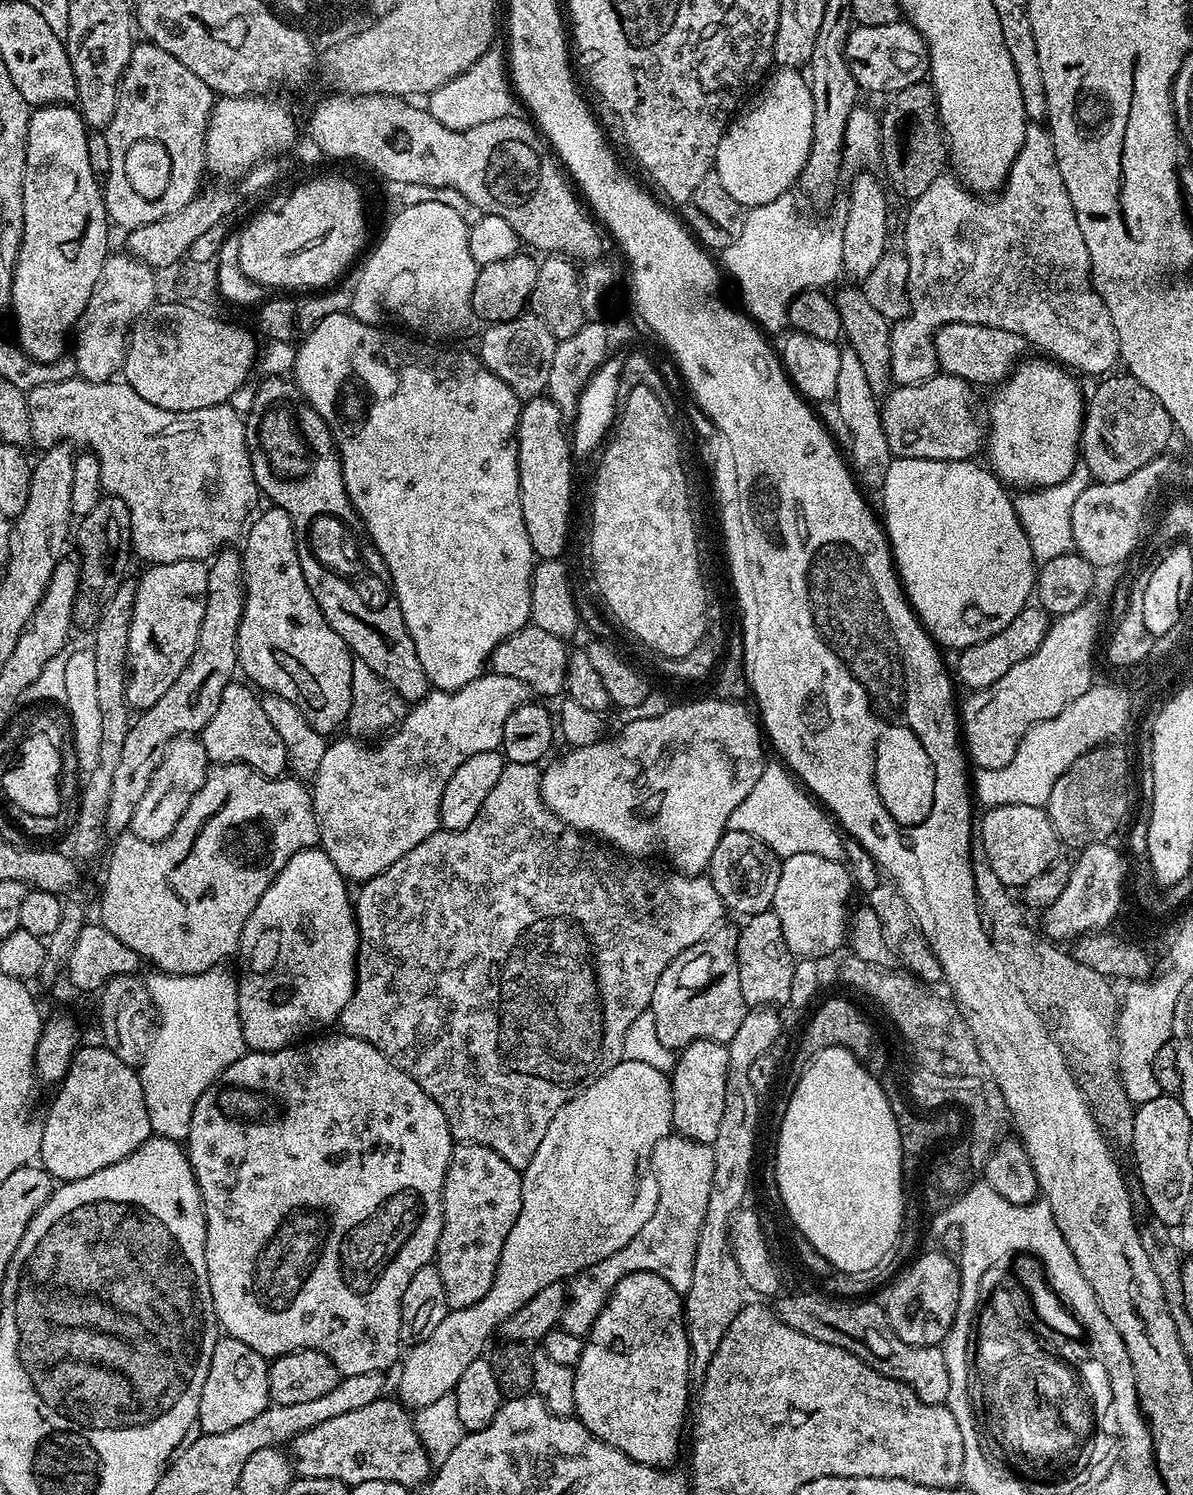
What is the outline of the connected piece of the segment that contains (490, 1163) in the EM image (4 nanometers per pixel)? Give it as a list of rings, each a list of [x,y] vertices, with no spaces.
[[[472,1144],[472,1240],[458,1242],[456,1236],[440,1236],[434,1257],[438,1274],[442,1274],[442,1286],[446,1286],[449,1309],[474,1306],[474,1302],[486,1298],[486,1290],[490,1290],[502,1258],[506,1234],[518,1222],[521,1210],[521,1173],[502,1154]]]

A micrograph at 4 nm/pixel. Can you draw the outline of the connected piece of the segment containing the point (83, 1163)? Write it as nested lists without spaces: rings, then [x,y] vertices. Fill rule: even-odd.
[[[81,1047],[55,1092],[44,1124],[42,1120],[38,1157],[53,1181],[90,1178],[90,1174],[125,1160],[153,1135],[139,1071],[106,1047]]]

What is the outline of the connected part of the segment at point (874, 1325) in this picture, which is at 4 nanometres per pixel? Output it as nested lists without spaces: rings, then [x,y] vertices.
[[[819,1291],[792,1292],[789,1296],[783,1296],[775,1301],[777,1304],[774,1304],[774,1311],[782,1322],[786,1322],[786,1326],[794,1326],[794,1330],[810,1334],[810,1338],[818,1338],[818,1342],[850,1350],[850,1354],[862,1358],[862,1362],[878,1370],[878,1374],[910,1386],[914,1394],[918,1394],[918,1398],[922,1398],[924,1402],[947,1404],[950,1373],[946,1370],[943,1347],[910,1346],[902,1342],[902,1338],[894,1334],[888,1316],[879,1303],[871,1304],[868,1298],[849,1302],[847,1299],[835,1299]]]

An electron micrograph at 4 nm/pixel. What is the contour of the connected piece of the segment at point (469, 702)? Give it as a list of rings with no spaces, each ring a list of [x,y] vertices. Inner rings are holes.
[[[488,670],[456,692],[429,691],[423,700],[409,707],[407,716],[399,721],[395,731],[385,735],[376,742],[381,744],[373,748],[367,748],[364,745],[367,743],[356,738],[333,739],[326,754],[322,754],[318,774],[310,781],[310,791],[320,831],[319,847],[324,849],[330,862],[338,866],[345,881],[363,882],[382,874],[382,870],[386,870],[386,866],[394,866],[402,854],[410,854],[418,842],[426,842],[426,838],[441,831],[442,790],[446,790],[450,774],[454,774],[466,758],[474,758],[474,754],[497,751],[502,742],[502,726],[506,726],[506,718],[510,718],[518,706],[529,703],[529,700],[530,690],[518,682],[518,678],[506,678],[506,674]]]

